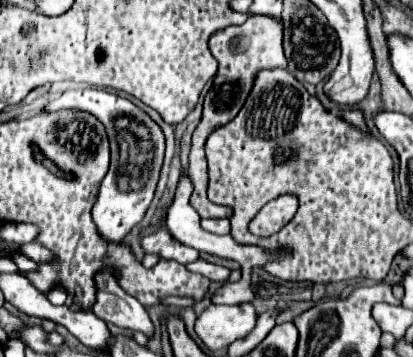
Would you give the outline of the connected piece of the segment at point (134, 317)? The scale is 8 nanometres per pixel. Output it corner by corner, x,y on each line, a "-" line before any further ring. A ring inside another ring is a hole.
104,270
96,276
96,286
98,286
98,296
92,312
100,320
120,328
138,330
148,338
154,334
154,324
146,308
116,284
116,278
110,270

